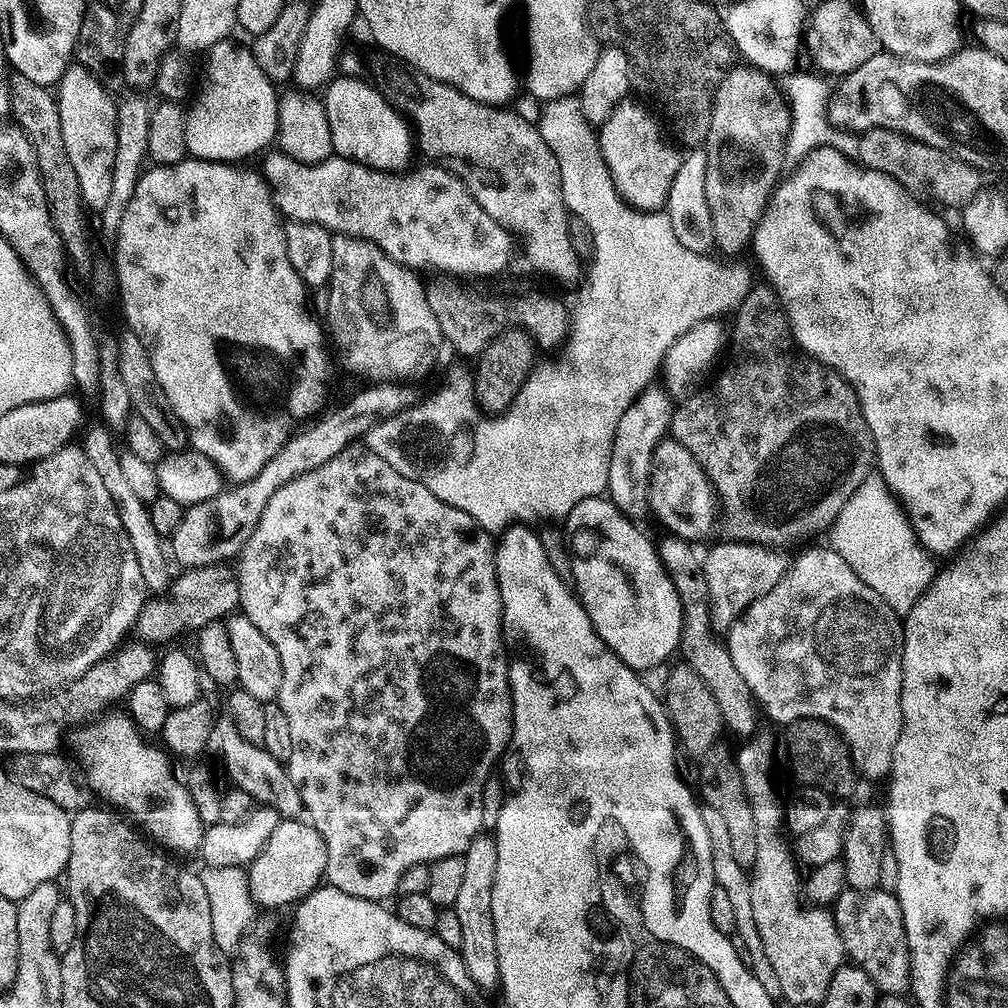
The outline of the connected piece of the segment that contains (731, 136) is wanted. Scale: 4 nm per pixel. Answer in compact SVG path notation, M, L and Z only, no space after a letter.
M733 66L729 68L726 78L722 78L722 86L718 86L716 97L714 98L714 110L712 111L712 121L710 122L710 134L706 134L706 142L702 145L704 157L704 193L706 194L706 206L710 214L710 222L712 223L712 240L724 252L729 252L729 257L739 257L739 252L749 247L752 241L752 231L756 228L756 223L762 218L764 209L768 207L768 201L772 199L773 192L776 191L777 184L782 179L780 171L784 168L784 156L786 157L786 145L788 142L788 132L791 130L792 111L789 108L789 101L785 97L779 83L769 73L764 72L761 68L753 66Z

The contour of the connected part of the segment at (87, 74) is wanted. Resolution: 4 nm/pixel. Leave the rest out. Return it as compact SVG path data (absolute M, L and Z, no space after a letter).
M73 62L62 74L55 93L58 118L62 122L62 142L66 142L70 166L74 166L74 174L78 174L80 198L89 209L94 210L101 210L109 201L110 186L114 183L116 154L117 101L112 100L100 79L97 73L83 64Z

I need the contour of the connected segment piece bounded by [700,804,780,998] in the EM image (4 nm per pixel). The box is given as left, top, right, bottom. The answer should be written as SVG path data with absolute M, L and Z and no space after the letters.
M704 804L700 808L700 813L702 814L702 823L706 825L706 835L710 838L710 858L714 866L716 886L726 890L727 897L731 899L737 923L735 933L742 936L743 941L746 942L747 949L750 950L750 968L754 978L758 978L758 982L762 982L766 994L770 994L774 998L779 997L778 977L774 975L774 966L770 966L770 958L766 958L766 950L762 950L762 938L758 935L757 924L754 923L754 909L750 899L750 882L752 878L749 869L738 866L738 861L734 859L728 827L725 825L724 819L714 811L714 806Z

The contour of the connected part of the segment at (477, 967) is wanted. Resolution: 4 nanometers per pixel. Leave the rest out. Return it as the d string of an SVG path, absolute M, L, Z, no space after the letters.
M477 834L470 846L462 854L466 866L458 898L454 905L458 914L458 922L462 925L462 946L458 949L464 960L466 970L482 990L496 988L500 982L498 970L498 942L494 930L494 914L492 913L492 891L494 890L494 874L498 866L498 846L495 835Z

